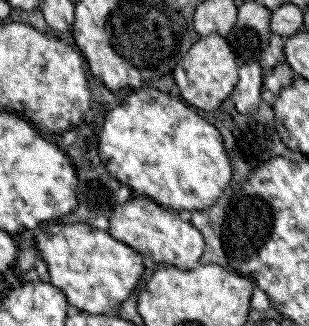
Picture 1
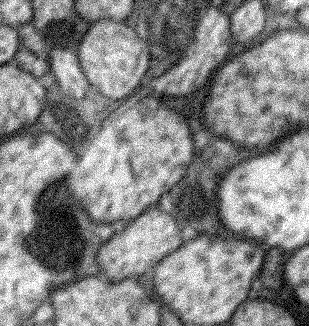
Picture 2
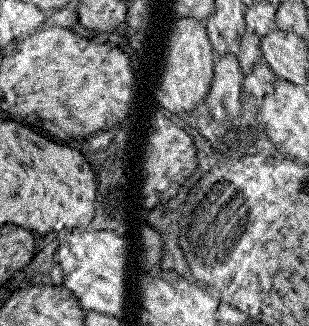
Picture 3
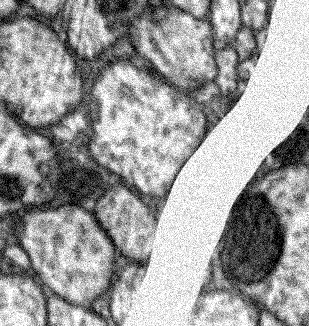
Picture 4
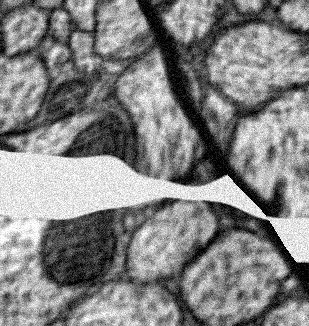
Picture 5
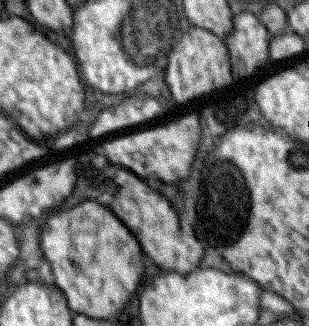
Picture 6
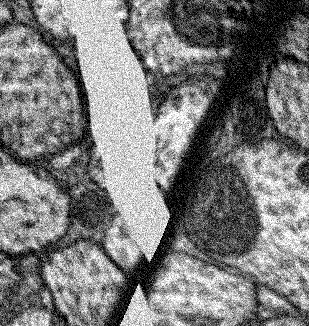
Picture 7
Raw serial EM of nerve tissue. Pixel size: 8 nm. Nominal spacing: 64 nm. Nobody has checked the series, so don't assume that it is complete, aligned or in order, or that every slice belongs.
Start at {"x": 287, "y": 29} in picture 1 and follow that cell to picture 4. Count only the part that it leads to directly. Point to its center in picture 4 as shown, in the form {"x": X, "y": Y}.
{"x": 254, "y": 13}

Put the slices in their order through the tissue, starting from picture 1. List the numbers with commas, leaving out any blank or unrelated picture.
1, 2, 3, 6, 7, 5, 4

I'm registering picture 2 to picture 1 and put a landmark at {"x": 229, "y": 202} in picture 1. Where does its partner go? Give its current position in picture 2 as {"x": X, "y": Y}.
{"x": 67, "y": 215}

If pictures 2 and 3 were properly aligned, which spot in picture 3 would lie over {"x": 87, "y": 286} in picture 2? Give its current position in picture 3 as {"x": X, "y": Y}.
{"x": 176, "y": 283}

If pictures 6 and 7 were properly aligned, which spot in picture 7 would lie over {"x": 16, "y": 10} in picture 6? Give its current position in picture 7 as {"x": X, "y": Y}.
{"x": 23, "y": 18}

